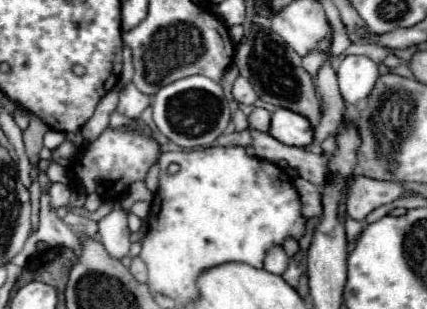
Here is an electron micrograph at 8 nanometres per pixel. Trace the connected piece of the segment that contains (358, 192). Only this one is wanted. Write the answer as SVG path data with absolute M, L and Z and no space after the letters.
M355 175L355 181L347 195L347 213L355 221L363 221L373 209L393 203L401 197L411 197L411 193L403 193L401 183L377 181L363 175Z

